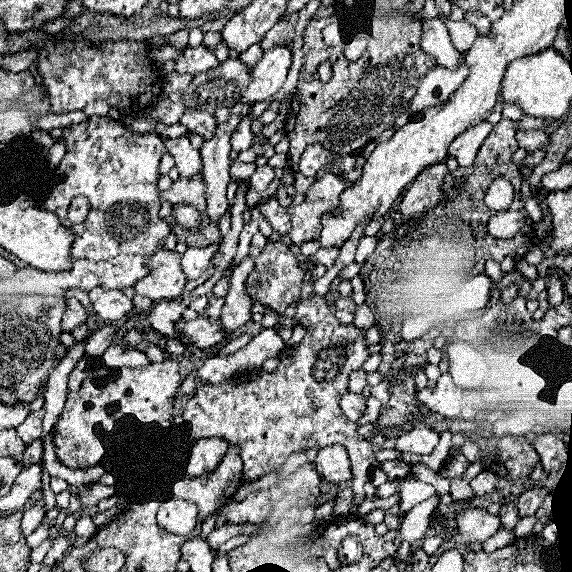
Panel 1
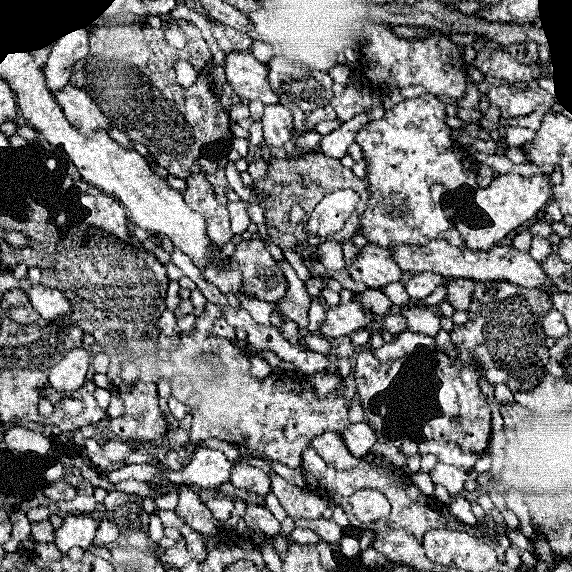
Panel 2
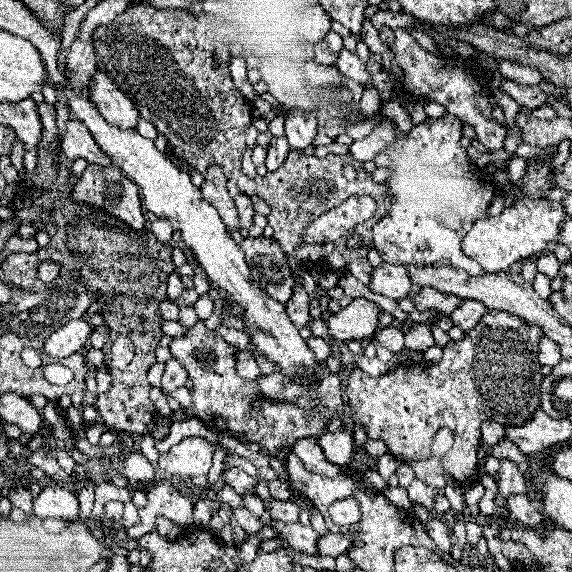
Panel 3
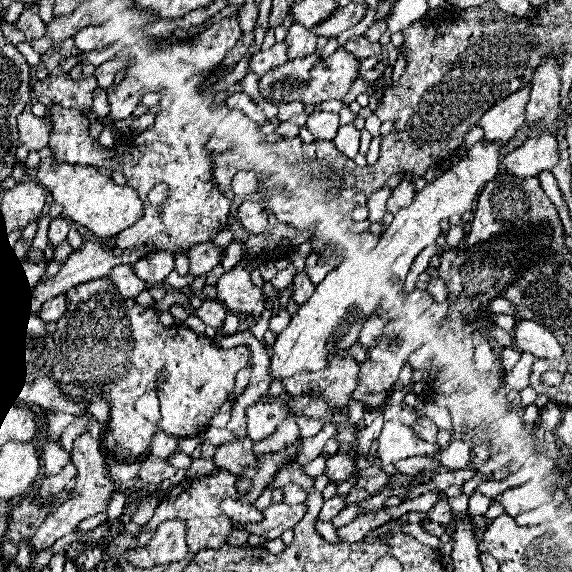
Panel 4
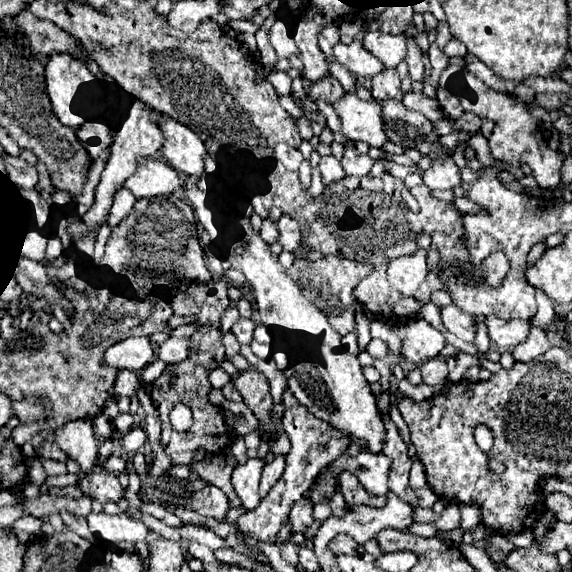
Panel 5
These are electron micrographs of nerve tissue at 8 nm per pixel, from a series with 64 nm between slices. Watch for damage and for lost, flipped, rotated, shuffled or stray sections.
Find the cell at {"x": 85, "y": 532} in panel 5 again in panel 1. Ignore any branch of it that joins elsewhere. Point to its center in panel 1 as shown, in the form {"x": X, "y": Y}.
{"x": 508, "y": 514}

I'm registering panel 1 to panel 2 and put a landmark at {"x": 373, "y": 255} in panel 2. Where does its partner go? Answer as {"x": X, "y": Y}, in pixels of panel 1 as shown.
{"x": 151, "y": 267}

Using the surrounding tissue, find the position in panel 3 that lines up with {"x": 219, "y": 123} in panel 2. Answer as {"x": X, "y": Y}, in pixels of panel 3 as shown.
{"x": 241, "y": 116}

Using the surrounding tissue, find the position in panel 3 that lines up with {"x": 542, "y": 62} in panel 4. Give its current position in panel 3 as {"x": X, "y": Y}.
{"x": 87, "y": 56}

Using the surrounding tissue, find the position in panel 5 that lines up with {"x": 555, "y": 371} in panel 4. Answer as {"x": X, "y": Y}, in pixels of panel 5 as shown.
{"x": 101, "y": 385}

